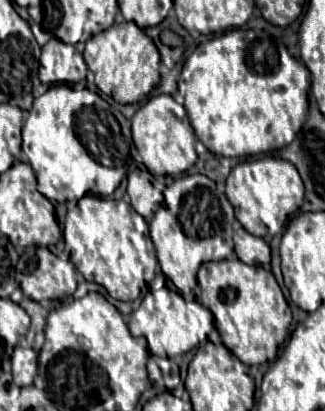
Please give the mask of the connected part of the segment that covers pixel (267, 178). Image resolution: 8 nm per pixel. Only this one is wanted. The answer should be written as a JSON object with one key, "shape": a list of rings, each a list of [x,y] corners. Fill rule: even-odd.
{"shape":[[[258,158],[250,162],[240,162],[232,168],[226,178],[226,198],[234,206],[234,214],[238,222],[254,236],[266,238],[284,232],[290,216],[300,210],[304,202],[304,184],[294,168],[294,164],[282,158]]]}

